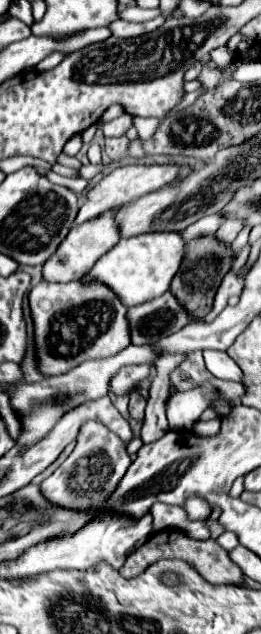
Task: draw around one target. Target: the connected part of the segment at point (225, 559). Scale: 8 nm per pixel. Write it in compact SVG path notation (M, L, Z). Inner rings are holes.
M168 529L168 531L156 533L144 547L140 547L138 551L134 551L126 559L126 563L120 569L120 573L124 577L138 577L148 565L156 563L158 559L184 559L184 561L192 563L200 571L200 575L204 579L208 579L210 583L214 583L214 585L240 585L244 581L244 573L240 571L240 567L230 559L228 551L222 549L214 539L196 541L196 539L190 539L186 533L176 531L176 529Z

